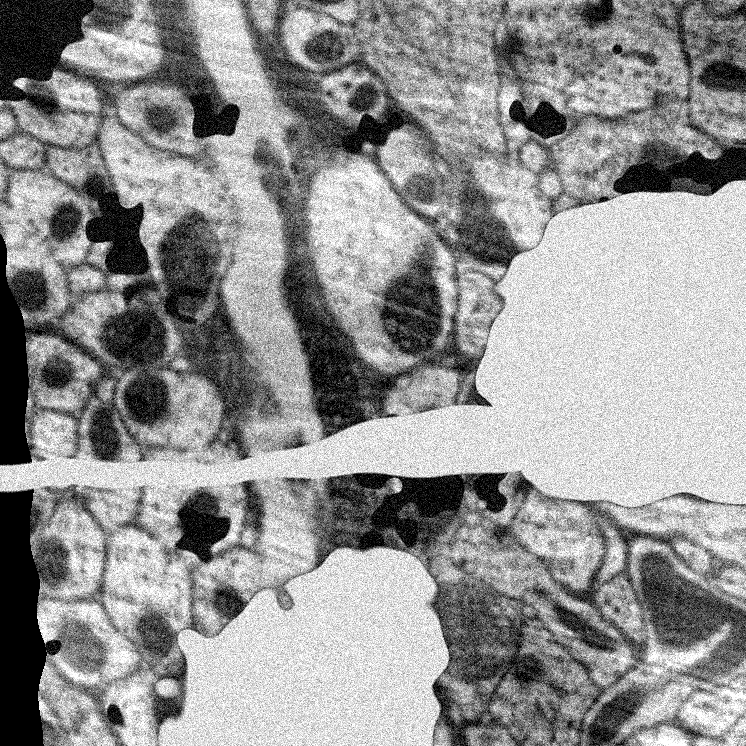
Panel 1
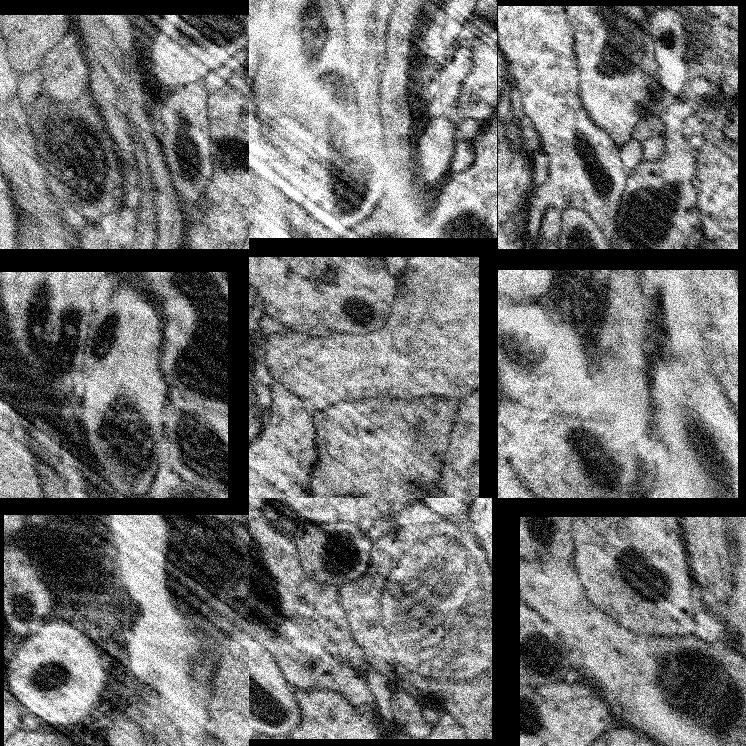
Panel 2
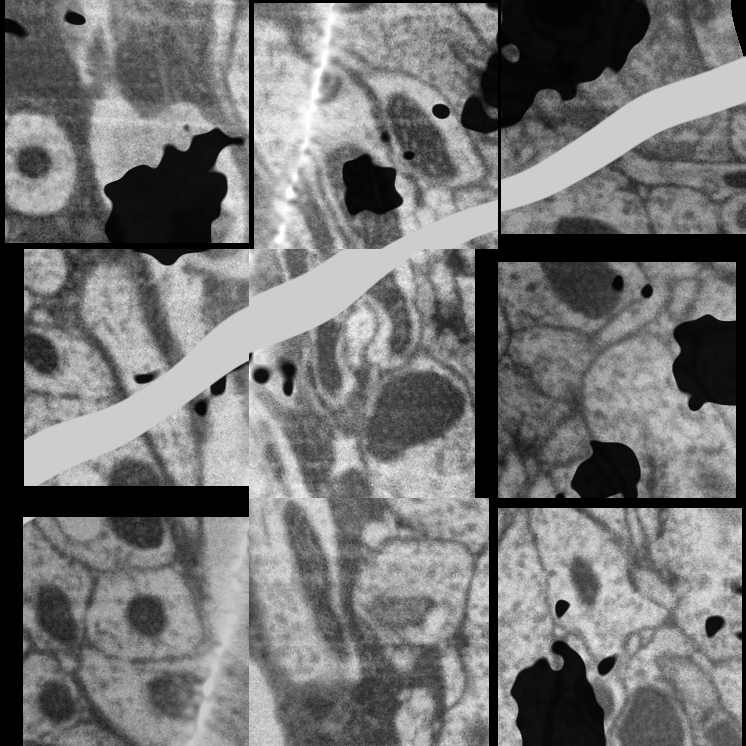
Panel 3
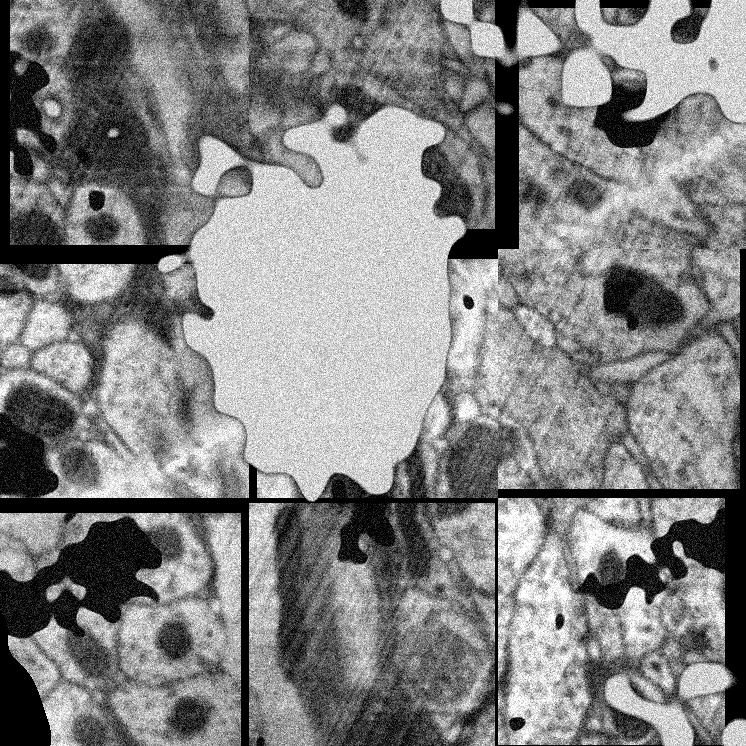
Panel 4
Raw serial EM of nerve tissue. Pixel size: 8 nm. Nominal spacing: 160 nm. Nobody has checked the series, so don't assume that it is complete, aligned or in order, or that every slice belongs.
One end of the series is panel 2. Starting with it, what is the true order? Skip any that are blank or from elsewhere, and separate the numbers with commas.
2, 3, 4, 1

